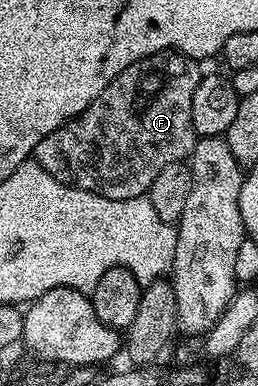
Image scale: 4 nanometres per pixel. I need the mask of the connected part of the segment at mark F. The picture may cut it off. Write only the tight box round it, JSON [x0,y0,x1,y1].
[34,52,202,200]

